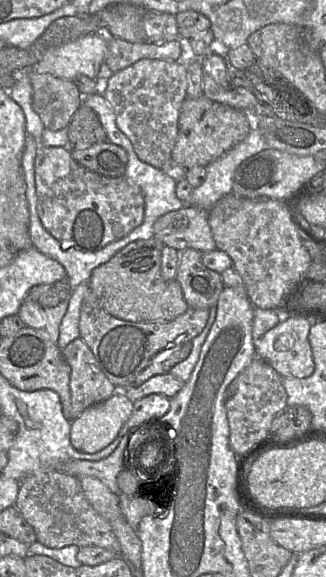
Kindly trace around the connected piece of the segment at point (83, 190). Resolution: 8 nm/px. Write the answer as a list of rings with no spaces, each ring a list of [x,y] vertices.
[[[41,146],[35,158],[35,186],[37,194],[37,211],[44,228],[62,243],[63,249],[73,247],[81,251],[98,251],[107,244],[119,240],[128,235],[133,229],[141,225],[145,214],[145,200],[140,188],[129,183],[124,177],[107,177],[92,172],[80,165],[72,156],[70,147],[44,147]]]

